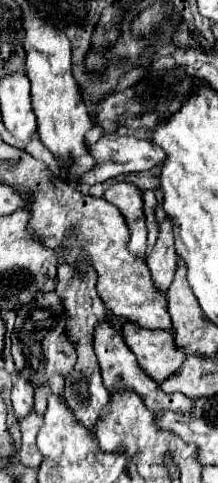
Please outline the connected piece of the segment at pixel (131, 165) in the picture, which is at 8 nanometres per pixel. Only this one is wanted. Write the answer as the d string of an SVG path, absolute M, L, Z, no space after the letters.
M107 134L99 142L91 144L91 152L97 158L93 172L81 180L81 184L95 184L115 178L119 174L151 170L161 162L161 148L153 148L149 138L139 140L129 134Z

